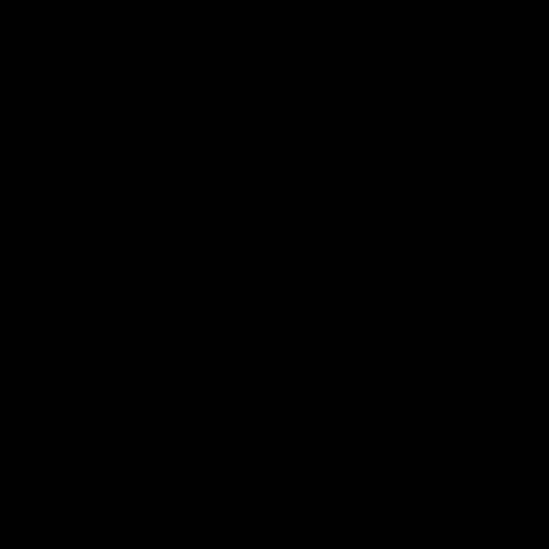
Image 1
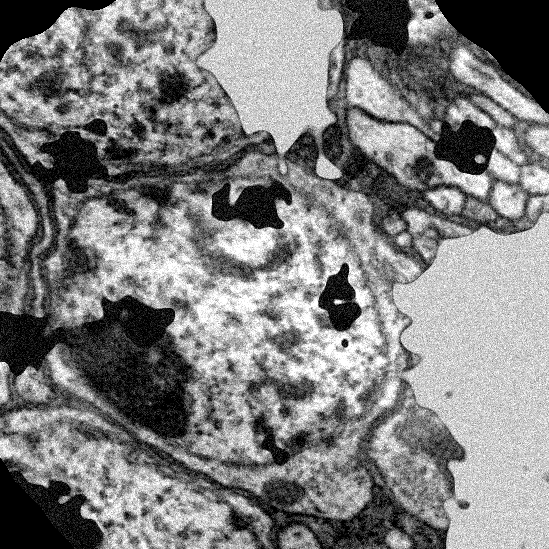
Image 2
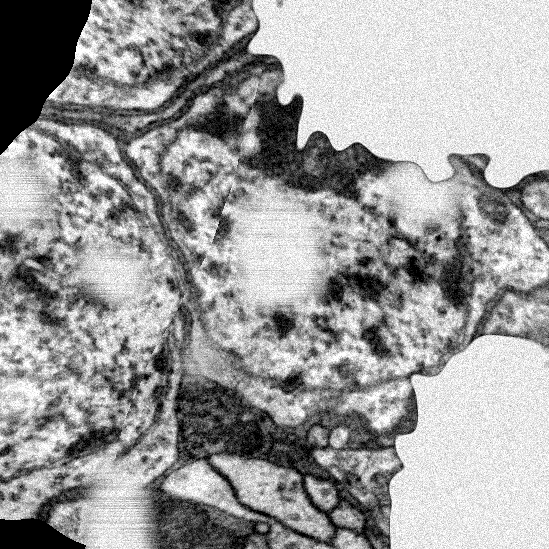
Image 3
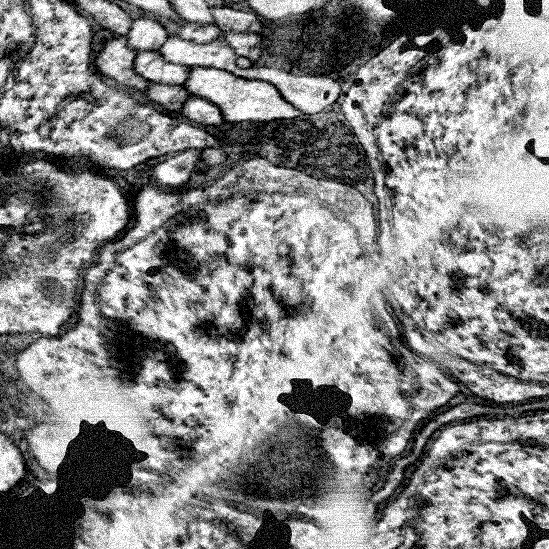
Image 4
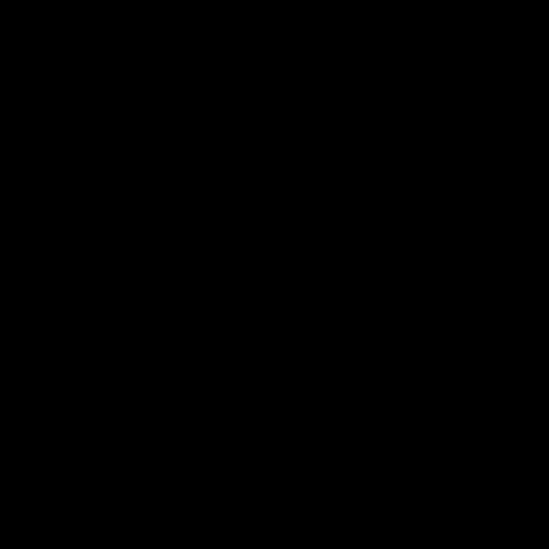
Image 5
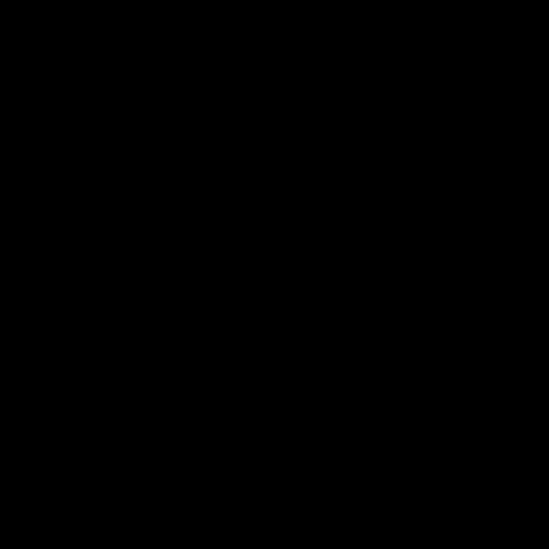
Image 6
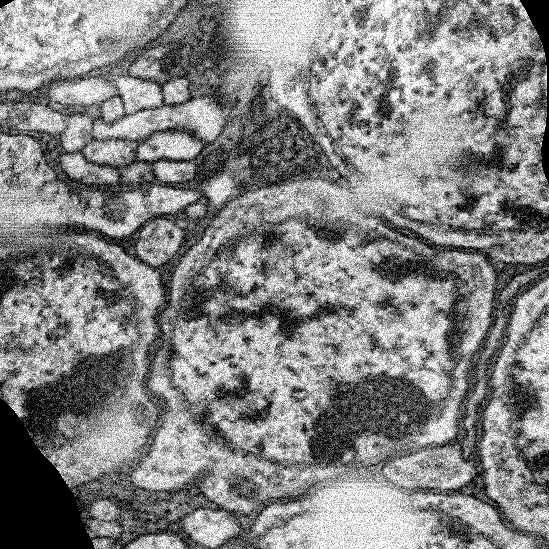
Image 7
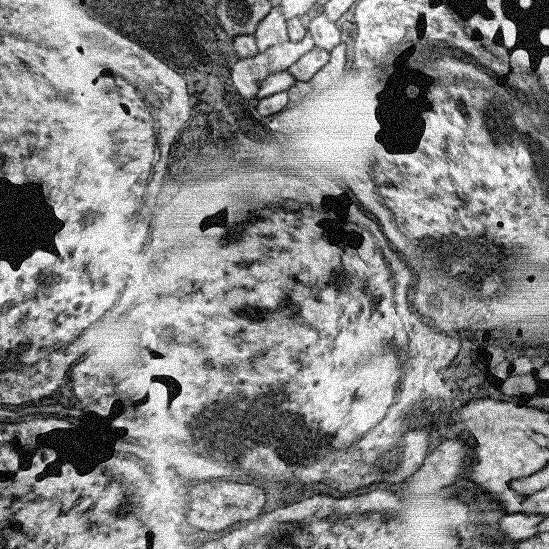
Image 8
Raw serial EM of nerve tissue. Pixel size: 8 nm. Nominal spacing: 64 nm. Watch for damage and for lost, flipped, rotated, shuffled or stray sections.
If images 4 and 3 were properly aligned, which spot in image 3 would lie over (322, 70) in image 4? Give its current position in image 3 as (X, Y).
(182, 505)

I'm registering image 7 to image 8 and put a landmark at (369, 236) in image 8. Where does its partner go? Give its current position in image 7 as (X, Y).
(180, 330)

